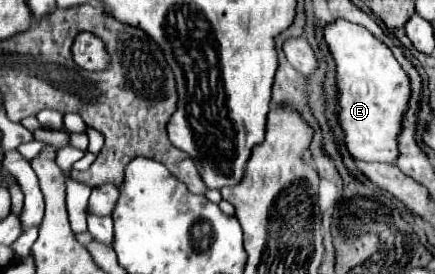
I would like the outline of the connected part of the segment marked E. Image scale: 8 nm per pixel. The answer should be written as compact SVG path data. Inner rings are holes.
M334 20L324 26L324 42L336 62L336 110L334 116L338 126L344 132L344 146L346 150L364 162L394 162L398 156L398 132L400 120L406 110L410 98L410 80L408 74L400 68L396 58L392 56L390 48L374 38L364 26L358 26L348 20Z

